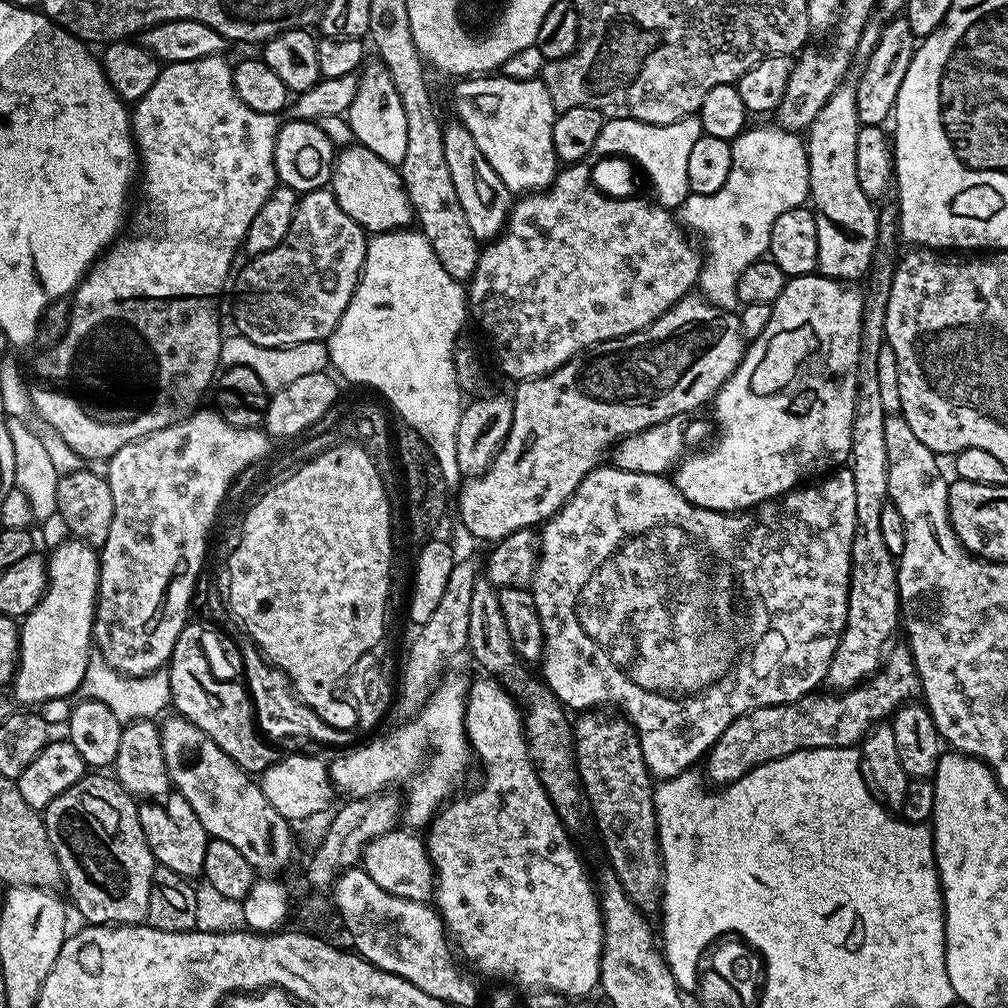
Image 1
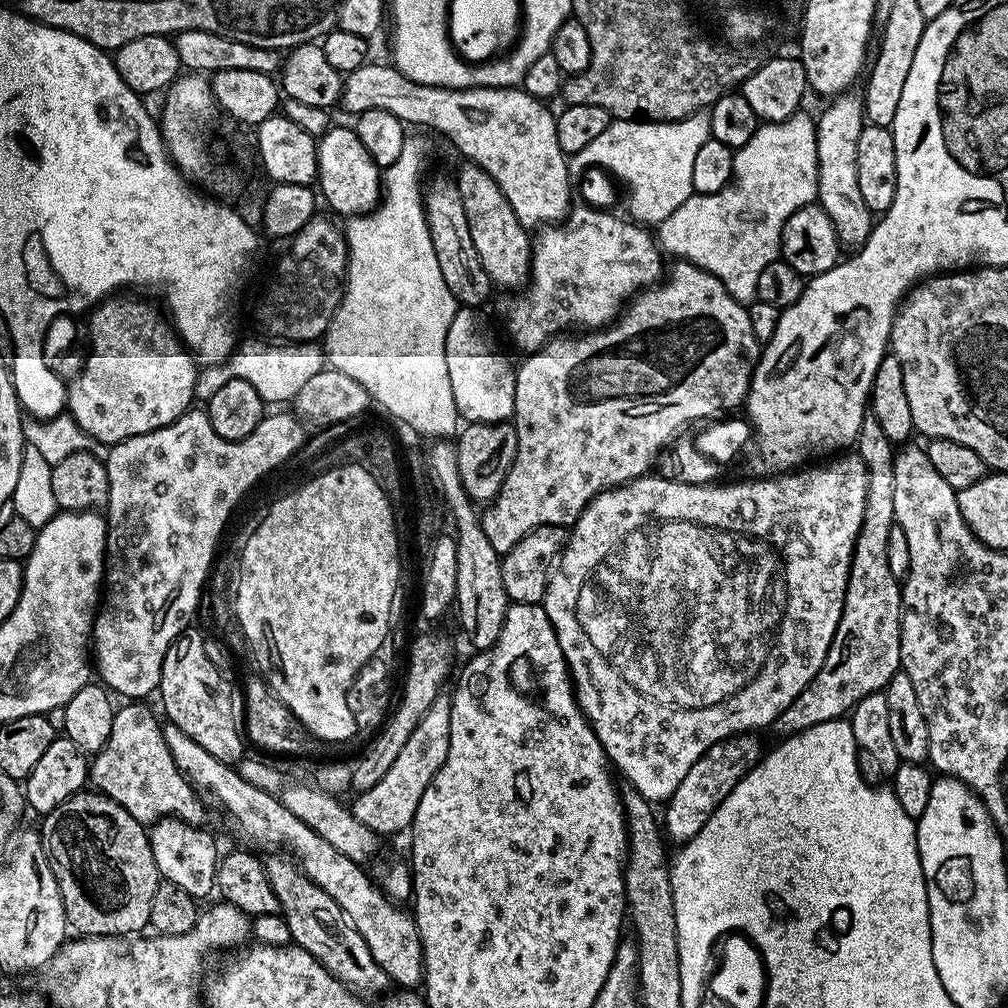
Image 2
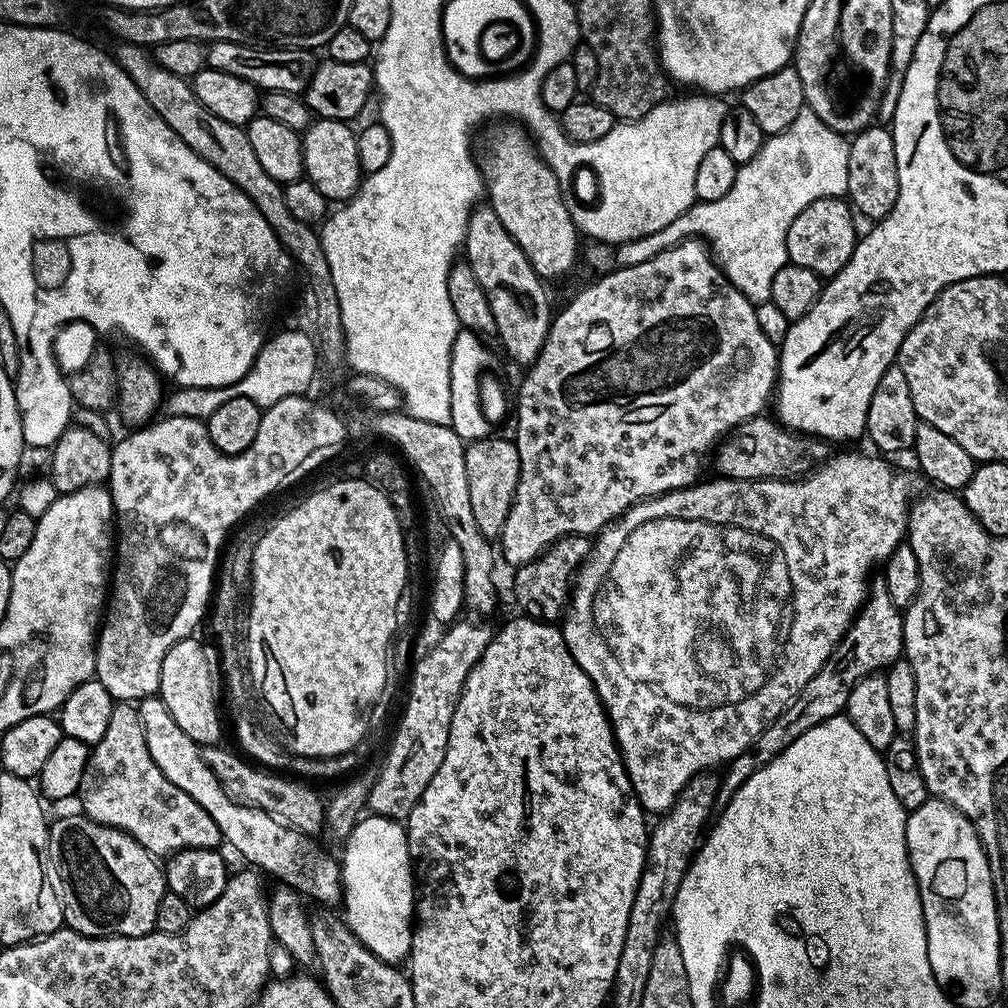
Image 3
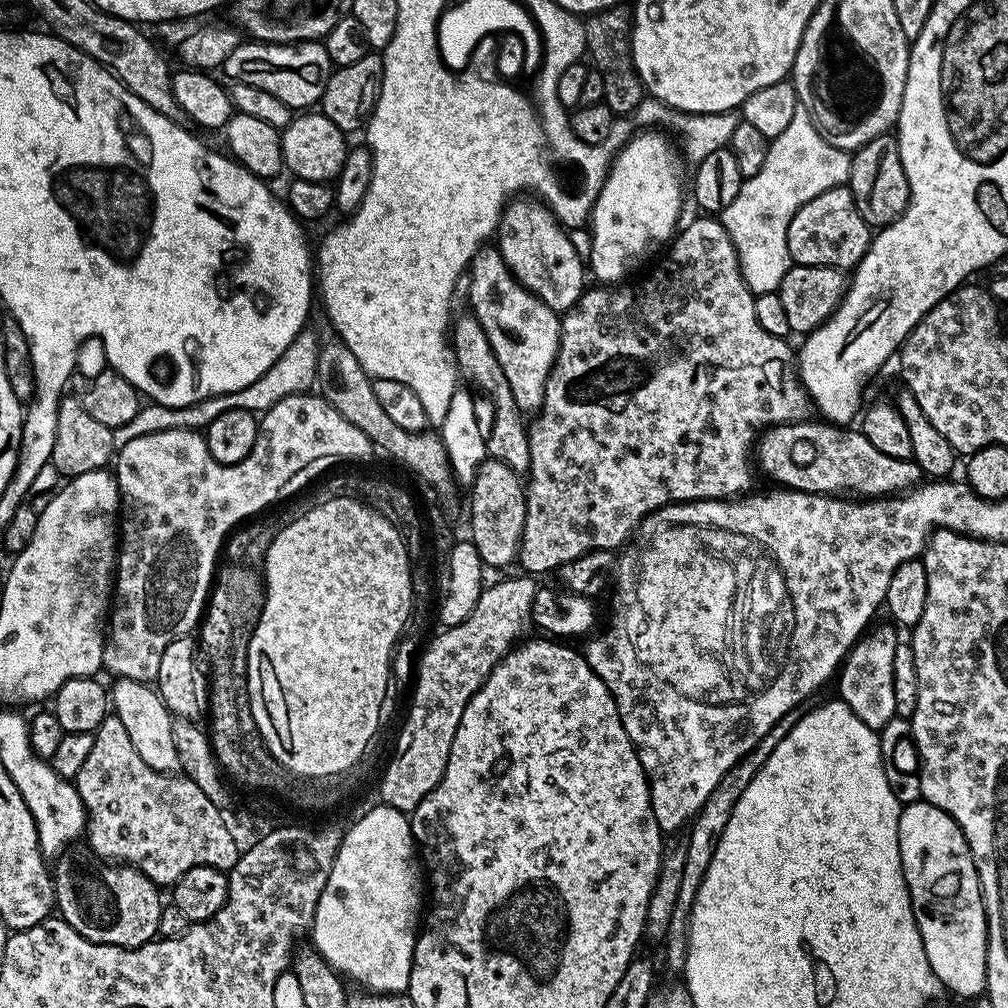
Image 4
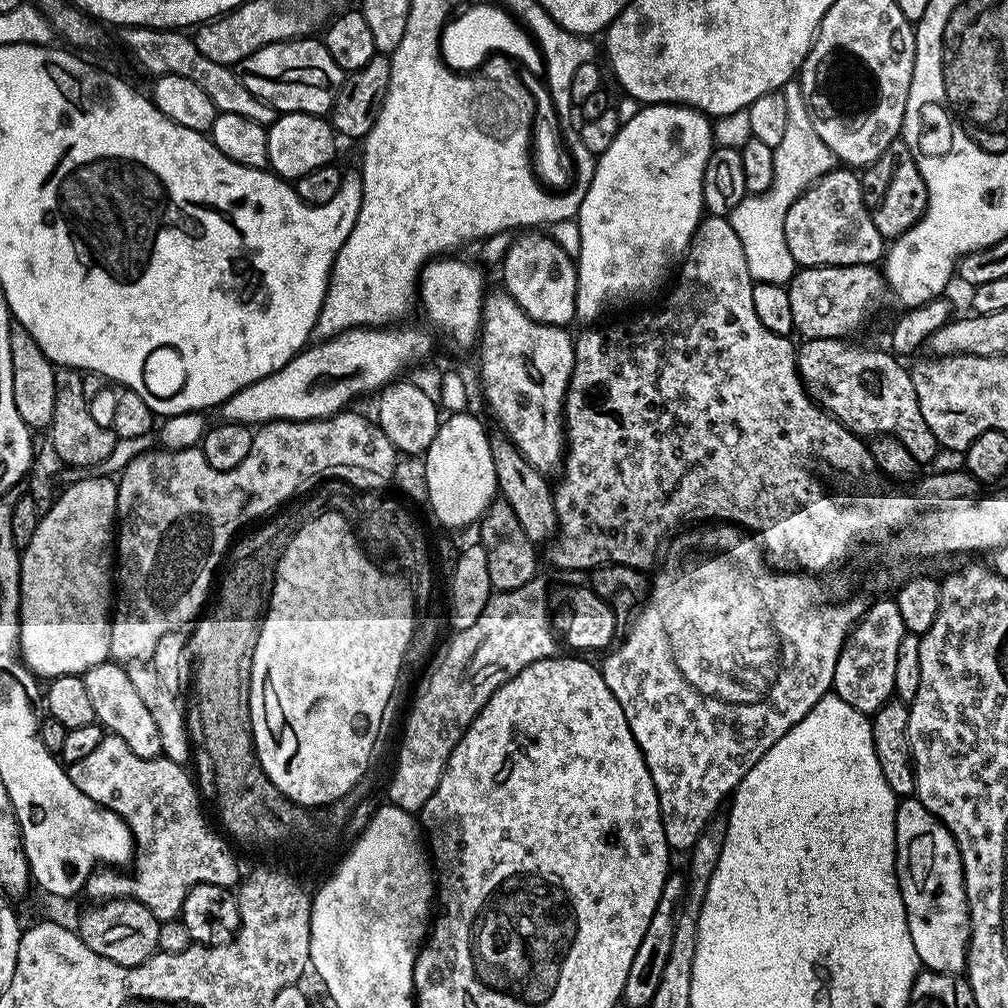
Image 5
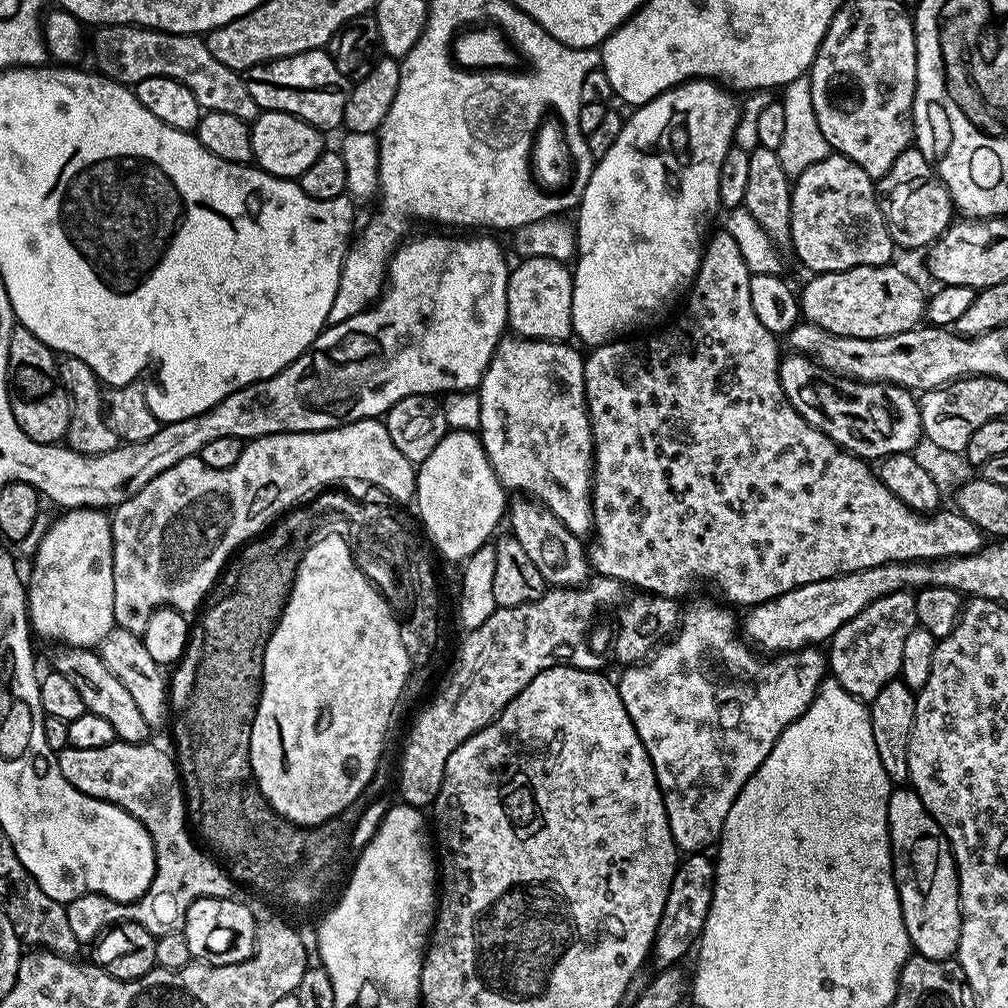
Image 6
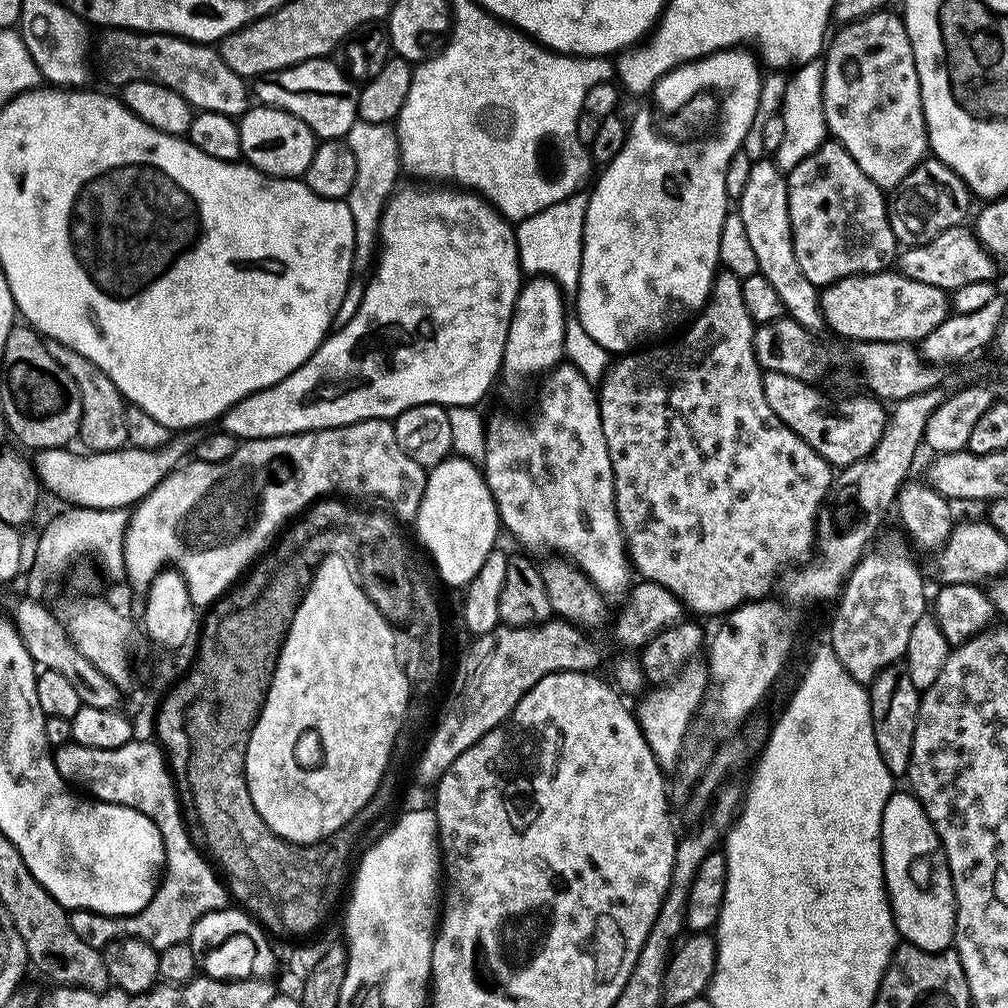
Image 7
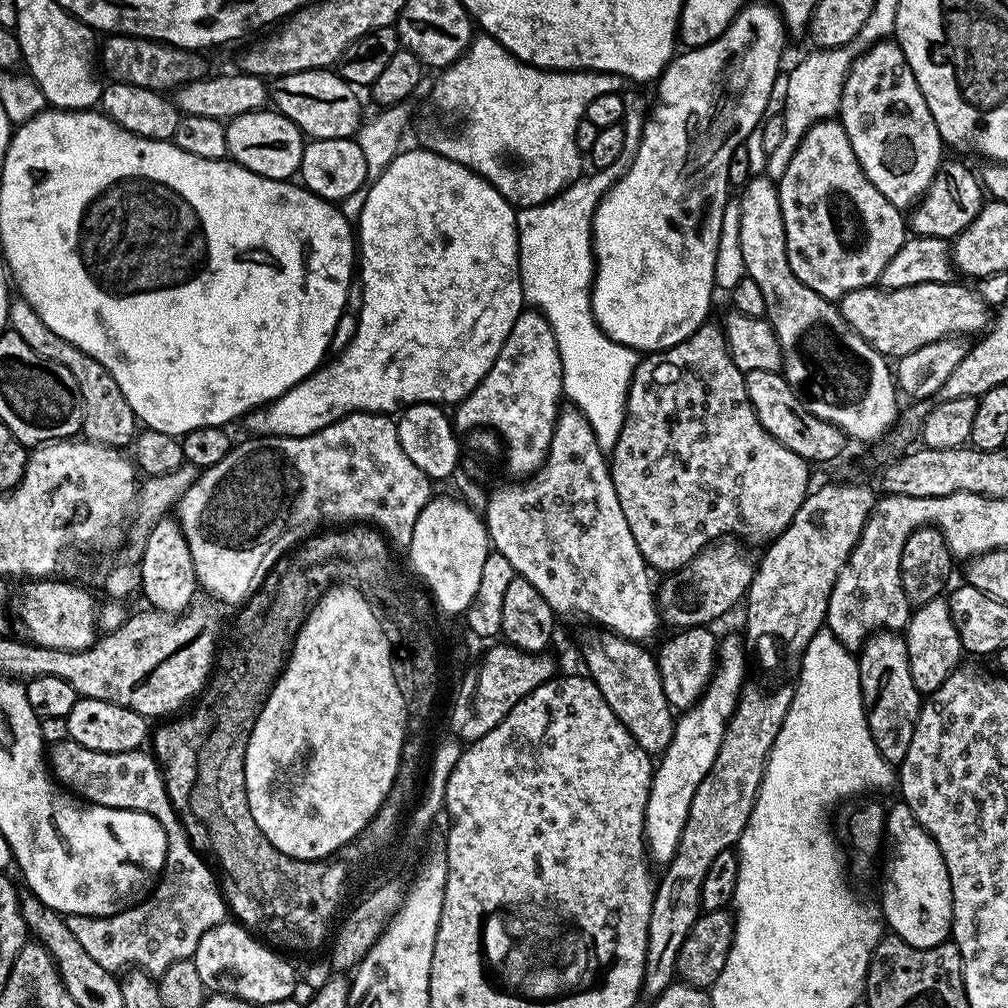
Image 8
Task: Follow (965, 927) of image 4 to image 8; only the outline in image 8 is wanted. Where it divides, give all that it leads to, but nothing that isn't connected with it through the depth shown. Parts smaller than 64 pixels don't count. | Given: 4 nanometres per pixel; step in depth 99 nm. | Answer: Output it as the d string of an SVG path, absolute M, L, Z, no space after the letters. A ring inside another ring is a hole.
M896 802L886 812L886 856L888 852L888 873L884 876L884 897L879 907L882 919L890 929L891 935L902 938L915 948L933 948L945 943L952 931L952 887L946 862L934 842L934 838L921 826L918 818L903 802Z

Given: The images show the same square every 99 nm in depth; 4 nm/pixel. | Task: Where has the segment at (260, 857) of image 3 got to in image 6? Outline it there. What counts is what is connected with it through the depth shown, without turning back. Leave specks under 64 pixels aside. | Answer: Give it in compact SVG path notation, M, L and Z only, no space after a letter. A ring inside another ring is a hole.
M67 646L61 647L59 651L60 653L53 658L51 667L58 674L63 674L78 689L85 709L98 714L98 718L106 718L106 722L114 726L116 739L131 744L145 743L149 739L150 729L146 726L134 698L131 697L130 690L126 690L126 686L122 686L122 682L118 682L118 678L110 674L106 662L102 662L99 651Z

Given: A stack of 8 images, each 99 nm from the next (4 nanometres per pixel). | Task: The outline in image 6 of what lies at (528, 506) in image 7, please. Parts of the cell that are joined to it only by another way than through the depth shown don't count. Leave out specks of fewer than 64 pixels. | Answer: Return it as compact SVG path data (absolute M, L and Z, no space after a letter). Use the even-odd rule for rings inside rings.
M508 334L501 339L494 350L490 366L480 379L478 395L481 402L481 422L479 440L489 458L494 474L500 479L504 488L512 494L523 494L525 497L539 500L567 526L576 536L584 538L593 531L592 527L592 423L588 417L588 403L584 397L584 356L571 348L571 343L558 340L526 340Z

